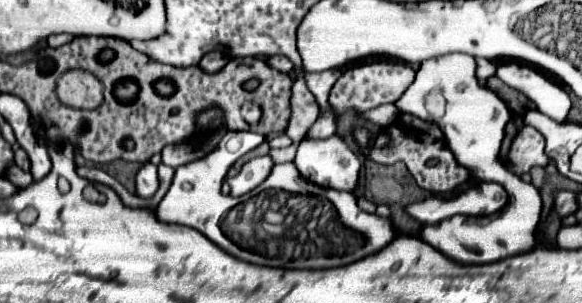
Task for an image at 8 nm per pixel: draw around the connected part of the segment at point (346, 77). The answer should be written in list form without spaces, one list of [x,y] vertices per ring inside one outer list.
[[[379,60],[362,63],[362,65],[356,65],[356,67],[350,67],[344,71],[344,75],[332,87],[328,101],[338,113],[344,113],[346,109],[370,111],[384,103],[396,103],[396,99],[402,97],[402,93],[412,85],[415,74],[415,70],[404,62]]]

